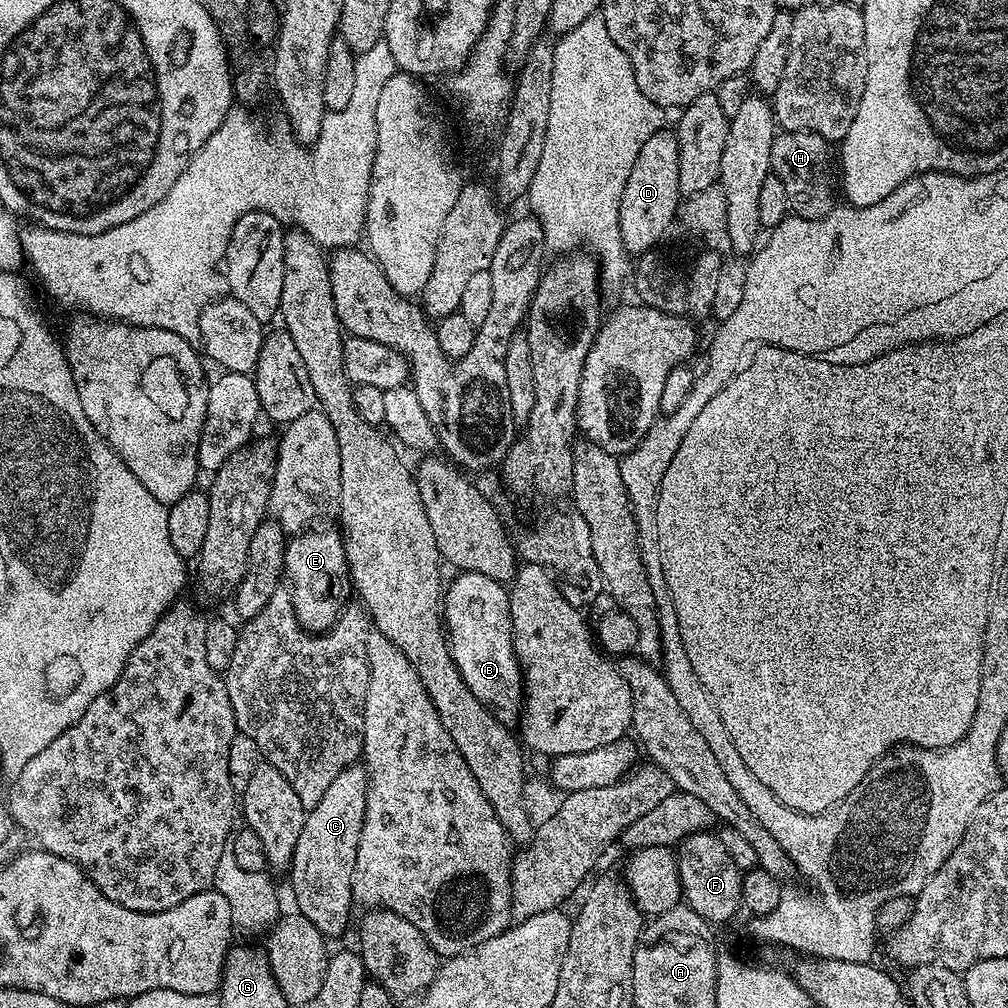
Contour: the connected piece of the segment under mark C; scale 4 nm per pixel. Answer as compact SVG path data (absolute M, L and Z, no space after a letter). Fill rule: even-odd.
M360 762L346 766L346 770L330 782L318 806L307 809L302 834L298 834L298 846L294 846L290 877L292 892L296 895L295 907L301 916L310 918L326 938L342 935L354 911L354 862L358 858L358 842L366 818L367 793L367 768Z

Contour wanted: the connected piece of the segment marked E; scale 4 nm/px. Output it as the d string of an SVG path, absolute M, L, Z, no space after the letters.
M335 527L332 528L324 528L321 532L305 530L293 535L284 546L284 571L287 579L292 579L290 591L294 614L309 634L327 632L349 603L350 581L344 538Z

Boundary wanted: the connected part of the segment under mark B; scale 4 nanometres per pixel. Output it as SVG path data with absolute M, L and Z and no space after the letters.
M460 572L452 581L447 581L442 592L442 619L446 629L448 650L457 666L461 680L470 688L478 702L496 716L498 722L516 726L526 699L526 677L516 659L512 645L512 619L510 618L510 592L501 581L486 578L486 574Z

